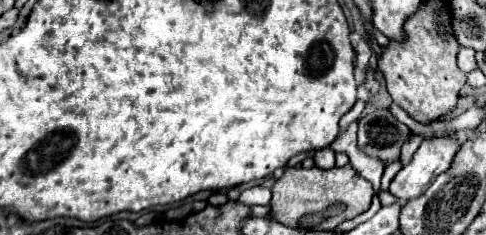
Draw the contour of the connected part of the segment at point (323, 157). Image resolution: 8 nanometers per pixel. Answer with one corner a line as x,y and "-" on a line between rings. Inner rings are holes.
322,148
316,152
314,156
316,160
316,166
318,168
334,168
336,166
336,160
334,160
334,150
332,148

